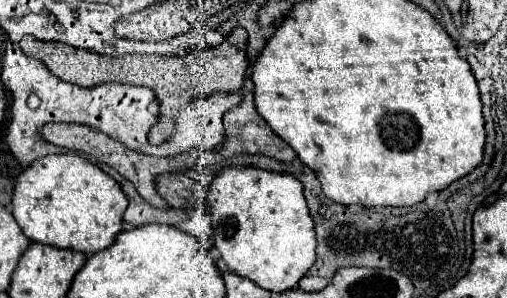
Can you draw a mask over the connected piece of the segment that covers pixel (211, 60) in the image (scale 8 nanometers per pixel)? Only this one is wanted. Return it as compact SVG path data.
M237 27L233 29L225 41L217 47L203 47L197 51L189 51L185 57L161 57L161 55L139 55L139 53L125 53L121 59L117 57L103 57L93 53L91 49L71 47L59 41L41 41L31 35L21 39L21 49L25 55L35 57L45 63L45 67L59 79L79 85L79 87L97 87L101 83L129 83L129 85L143 85L155 91L159 101L159 119L149 131L149 143L159 145L163 143L173 131L175 115L191 101L203 99L215 91L239 91L243 85L243 77L247 71L247 31Z

